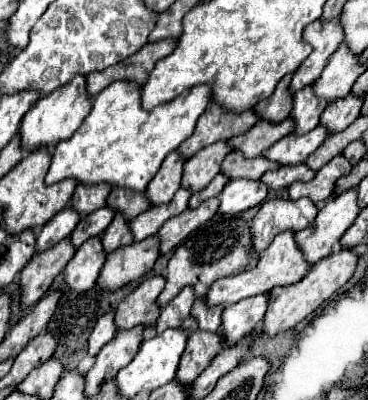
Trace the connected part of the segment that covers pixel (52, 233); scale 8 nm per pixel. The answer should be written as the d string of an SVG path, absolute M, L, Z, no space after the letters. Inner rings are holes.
M72 207L62 209L60 213L56 213L56 215L42 227L42 231L40 231L38 239L36 239L36 249L38 249L38 251L44 251L44 249L52 247L54 243L62 241L64 237L68 237L68 235L74 231L74 227L78 225L78 221L80 221L80 215L78 215Z

